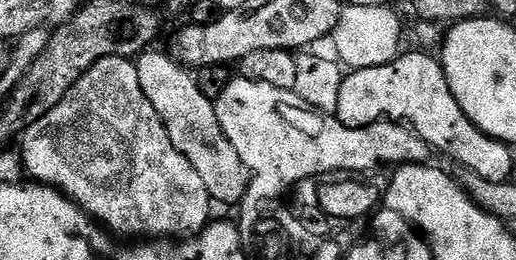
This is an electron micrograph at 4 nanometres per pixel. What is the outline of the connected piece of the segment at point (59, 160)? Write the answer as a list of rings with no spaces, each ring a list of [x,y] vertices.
[[[109,56],[93,64],[60,103],[26,127],[20,143],[22,167],[31,181],[57,188],[99,225],[130,236],[126,238],[185,238],[211,223],[212,201],[204,181],[192,170],[188,158],[172,146],[160,114],[156,114],[156,106],[140,90],[138,66],[133,59]]]

